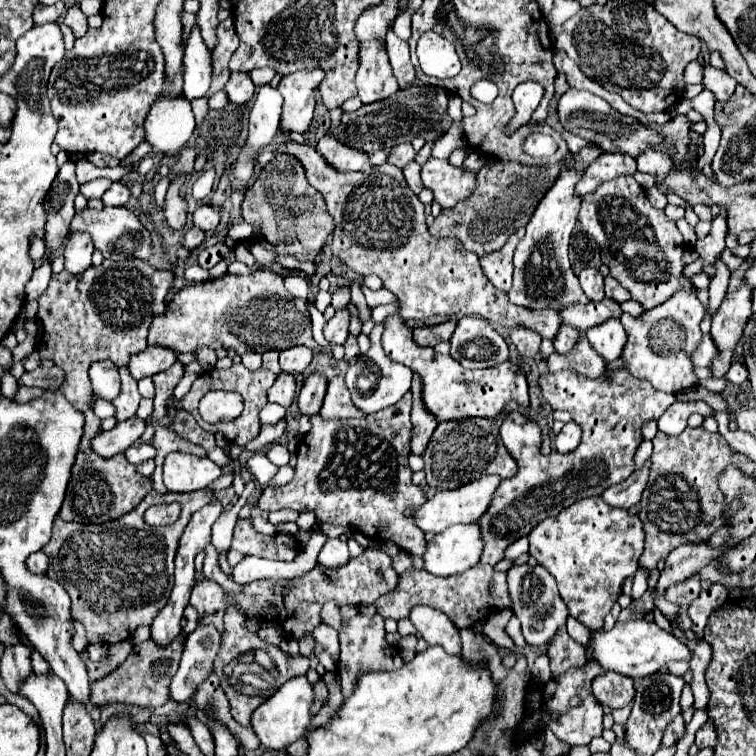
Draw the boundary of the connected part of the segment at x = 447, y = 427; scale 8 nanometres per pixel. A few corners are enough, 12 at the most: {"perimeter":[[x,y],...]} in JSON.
{"perimeter":[[497,418],[439,424],[423,454],[427,484],[451,490],[515,476]]}

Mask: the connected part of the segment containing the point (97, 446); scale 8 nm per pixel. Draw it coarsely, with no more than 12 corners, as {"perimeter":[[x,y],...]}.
{"perimeter":[[131,416],[91,440],[101,458],[125,452],[143,434],[143,420]]}

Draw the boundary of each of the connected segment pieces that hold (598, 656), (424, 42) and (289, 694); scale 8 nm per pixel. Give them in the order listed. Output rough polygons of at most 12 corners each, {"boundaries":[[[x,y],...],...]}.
{"boundaries":[[[647,620],[589,636],[605,670],[633,680],[669,660],[691,660],[671,632]],[[425,32],[417,56],[427,76],[453,78],[461,72],[455,48]],[[285,682],[251,714],[261,746],[279,752],[311,724],[313,686]]]}

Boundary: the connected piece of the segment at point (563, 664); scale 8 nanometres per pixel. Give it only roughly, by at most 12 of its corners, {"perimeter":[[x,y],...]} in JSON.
{"perimeter":[[566,625],[547,644],[553,676],[581,668],[585,646],[571,640]]}

